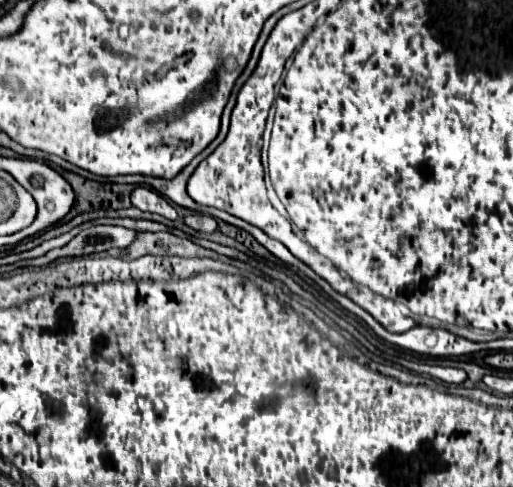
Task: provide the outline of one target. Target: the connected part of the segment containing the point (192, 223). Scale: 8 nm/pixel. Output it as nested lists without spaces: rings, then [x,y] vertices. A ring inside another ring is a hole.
[[[203,214],[189,215],[184,219],[184,223],[195,231],[214,233],[218,229],[218,223],[213,217]]]

